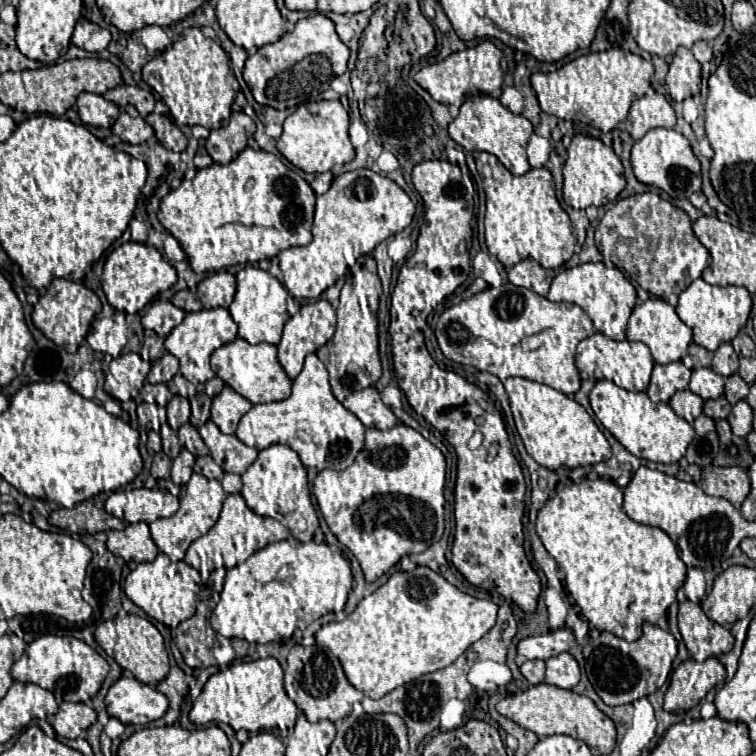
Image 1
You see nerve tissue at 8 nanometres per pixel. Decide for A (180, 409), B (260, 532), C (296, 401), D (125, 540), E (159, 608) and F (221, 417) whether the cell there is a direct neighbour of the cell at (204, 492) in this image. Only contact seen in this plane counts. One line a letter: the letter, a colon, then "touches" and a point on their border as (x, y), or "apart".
A: apart
B: touches (208, 530)
C: apart
D: touches (153, 539)
E: touches (169, 557)
F: apart

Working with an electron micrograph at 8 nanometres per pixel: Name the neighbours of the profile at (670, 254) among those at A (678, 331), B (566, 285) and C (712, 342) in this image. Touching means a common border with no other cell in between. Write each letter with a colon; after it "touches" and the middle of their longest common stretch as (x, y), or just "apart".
A: touches (659, 298)
B: touches (617, 267)
C: touches (688, 285)

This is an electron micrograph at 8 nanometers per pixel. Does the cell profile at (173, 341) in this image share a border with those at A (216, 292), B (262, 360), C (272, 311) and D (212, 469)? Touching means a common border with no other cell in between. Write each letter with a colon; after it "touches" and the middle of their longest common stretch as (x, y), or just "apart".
A: touches (216, 307)
B: touches (216, 349)
C: touches (234, 321)
D: apart

